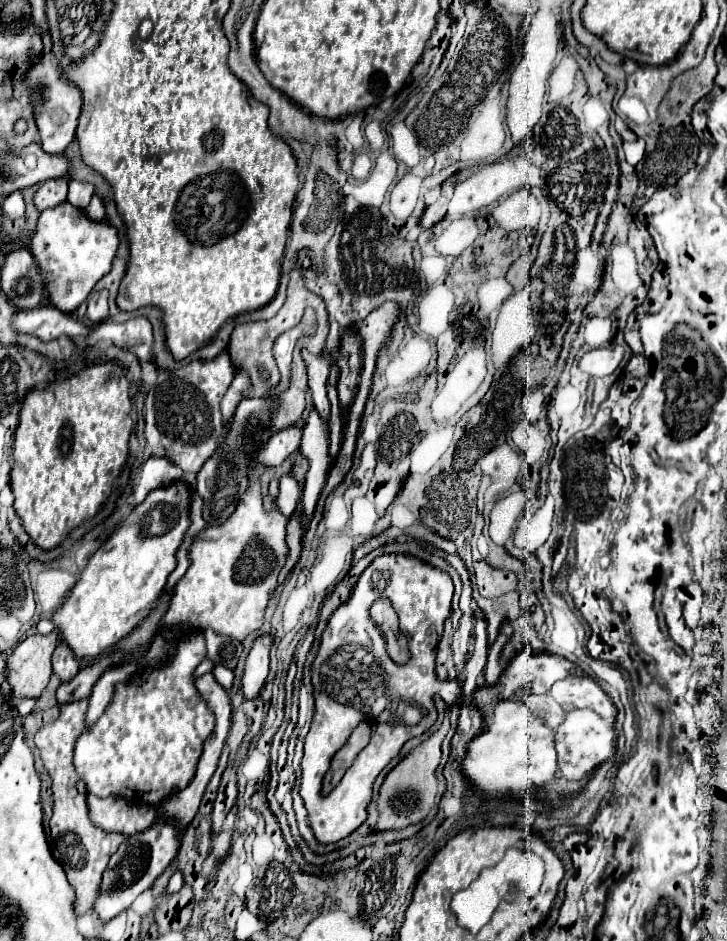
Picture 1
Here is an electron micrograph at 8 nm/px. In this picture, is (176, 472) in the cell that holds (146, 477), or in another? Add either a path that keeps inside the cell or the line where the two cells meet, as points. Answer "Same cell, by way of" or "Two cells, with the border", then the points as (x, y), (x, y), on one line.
Same cell, by way of (161, 471)

